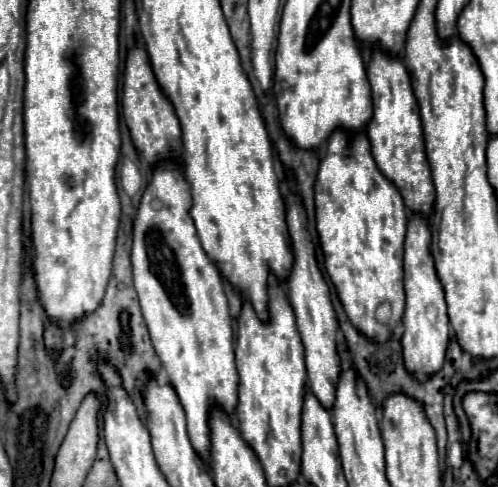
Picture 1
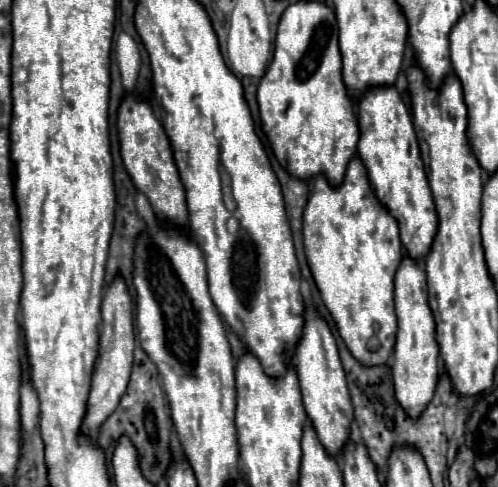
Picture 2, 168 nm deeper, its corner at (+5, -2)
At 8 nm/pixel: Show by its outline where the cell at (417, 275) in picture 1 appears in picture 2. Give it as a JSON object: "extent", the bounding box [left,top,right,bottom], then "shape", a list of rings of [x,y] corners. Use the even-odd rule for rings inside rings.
{"extent":[393,255,439,415],"shape":[[[403,255],[395,275],[395,311],[399,319],[399,331],[395,341],[393,383],[395,397],[407,411],[407,415],[419,415],[423,407],[435,395],[435,383],[439,379],[439,345],[435,339],[435,319],[427,297],[427,279],[421,261]]]}

